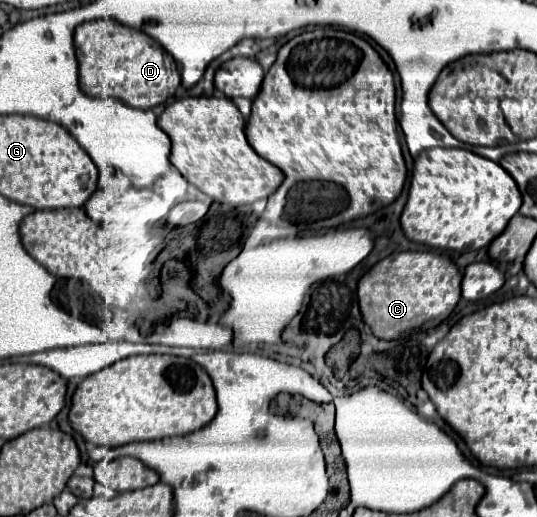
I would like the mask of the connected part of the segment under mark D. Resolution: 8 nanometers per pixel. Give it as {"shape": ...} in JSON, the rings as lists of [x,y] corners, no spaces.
{"shape":[[[114,19],[82,23],[74,31],[76,59],[80,65],[80,87],[86,95],[116,97],[136,109],[152,109],[174,97],[180,73],[172,55],[146,33],[126,27]]]}

